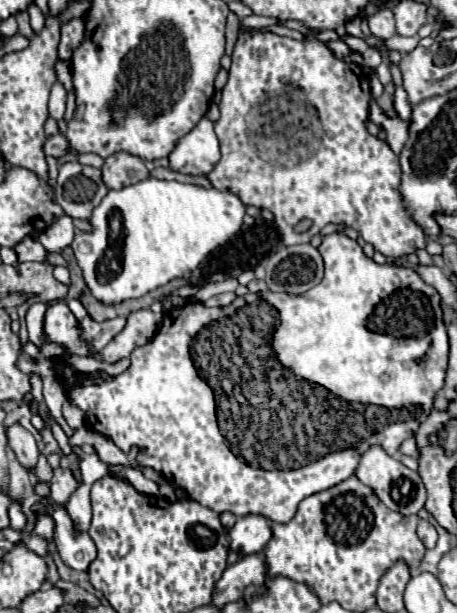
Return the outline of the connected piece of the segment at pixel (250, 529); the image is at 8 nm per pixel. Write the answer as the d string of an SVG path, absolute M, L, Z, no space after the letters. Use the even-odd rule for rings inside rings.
M244 515L236 521L236 525L228 533L230 547L240 555L262 553L272 537L270 521L262 515Z

